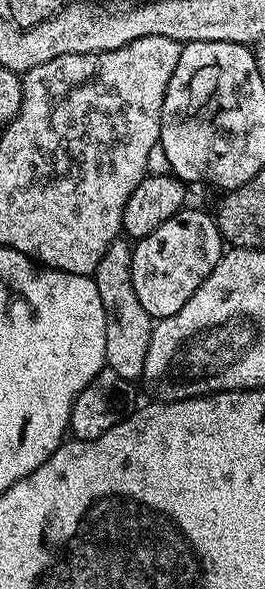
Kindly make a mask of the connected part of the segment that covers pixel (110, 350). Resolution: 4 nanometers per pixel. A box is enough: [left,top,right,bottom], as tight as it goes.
[93,239,153,382]

